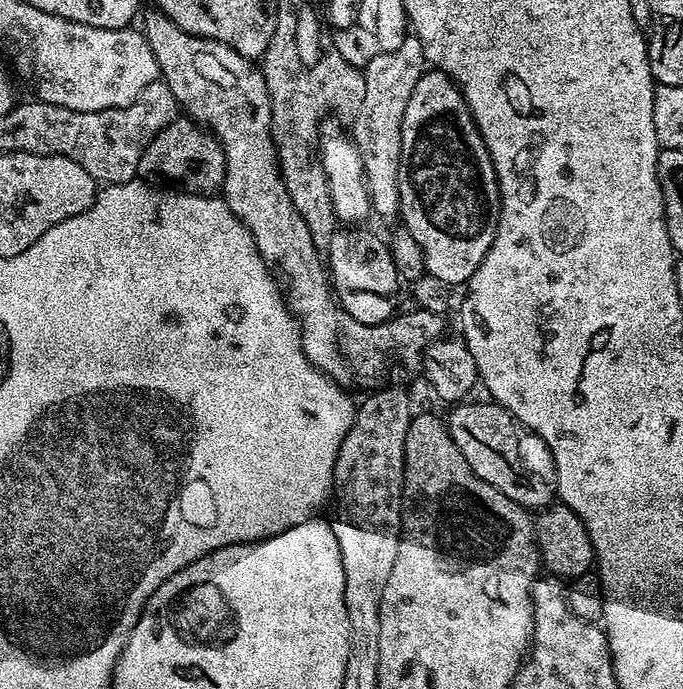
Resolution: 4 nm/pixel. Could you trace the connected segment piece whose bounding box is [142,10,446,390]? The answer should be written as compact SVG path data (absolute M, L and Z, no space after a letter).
M155 10L146 12L143 13L142 31L150 50L154 50L154 58L160 67L164 84L170 86L170 94L174 94L177 105L183 111L185 108L188 111L185 113L191 119L220 139L226 158L222 198L230 206L232 213L250 230L258 254L271 267L272 277L282 289L288 311L299 323L302 350L308 361L344 390L348 390L351 384L357 384L363 390L372 390L383 385L384 375L395 360L401 360L410 371L419 373L424 363L425 350L445 335L445 317L438 312L413 307L412 312L401 311L381 324L363 324L340 307L330 285L330 273L322 259L322 253L314 246L314 238L310 238L310 230L306 230L302 214L294 210L294 202L290 202L290 194L286 194L286 186L280 177L280 160L276 157L276 147L272 141L270 94L266 90L263 71L253 61L238 54L238 50L217 40L191 36L189 32L182 30L182 26L170 22L166 14Z

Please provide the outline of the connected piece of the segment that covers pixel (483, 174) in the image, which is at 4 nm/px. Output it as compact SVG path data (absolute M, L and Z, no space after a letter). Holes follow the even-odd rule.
M425 70L422 78L418 78L418 86L414 86L414 94L410 94L410 102L406 106L406 118L402 118L402 162L398 170L398 194L400 195L399 219L402 221L402 227L410 230L410 234L414 234L414 238L418 241L418 246L422 246L425 273L438 278L443 284L449 286L455 286L455 284L460 284L460 286L467 285L468 279L474 274L474 270L478 270L478 266L482 266L482 258L486 258L486 254L496 237L500 187L496 181L494 162L490 158L488 147L478 130L478 126L470 114L468 104L464 101L464 95L460 93L460 87L456 85L451 76L447 76L445 72ZM423 156L428 156L428 204L424 204L424 196L420 193L419 188L420 180L416 177L420 172L420 159Z

